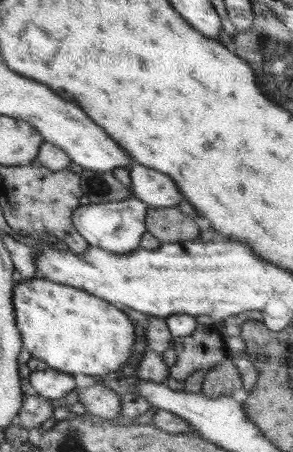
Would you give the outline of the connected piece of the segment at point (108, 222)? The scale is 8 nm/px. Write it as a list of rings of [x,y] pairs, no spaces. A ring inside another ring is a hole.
[[[133,195],[121,201],[80,205],[71,216],[72,225],[77,233],[87,241],[87,244],[117,255],[128,255],[140,248],[141,239],[146,233],[145,215],[147,215],[148,206]]]

